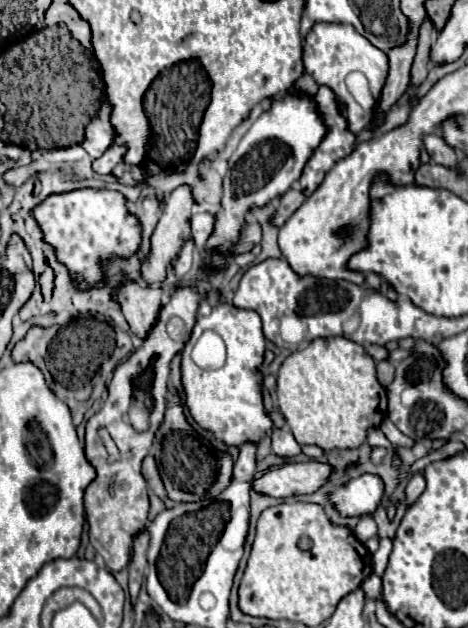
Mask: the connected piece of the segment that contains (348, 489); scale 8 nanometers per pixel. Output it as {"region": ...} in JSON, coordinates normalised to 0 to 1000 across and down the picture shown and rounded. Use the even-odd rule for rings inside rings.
{"region":[[[780,753],[724,775],[707,788],[707,798],[716,801],[729,820],[746,823],[746,820],[797,817],[814,801],[814,791],[818,791],[818,766],[801,756]]]}

